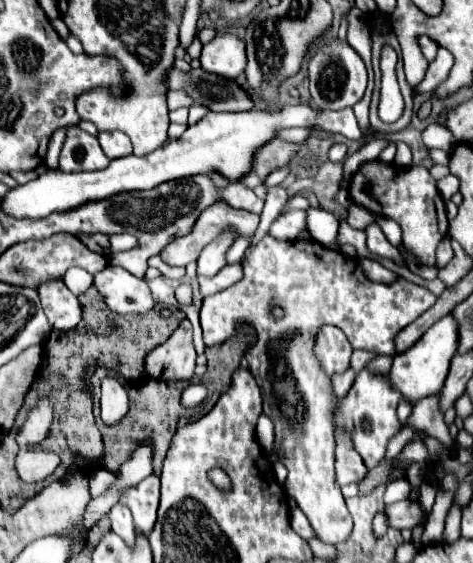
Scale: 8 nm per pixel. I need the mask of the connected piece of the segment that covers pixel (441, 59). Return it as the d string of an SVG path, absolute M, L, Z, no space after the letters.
M439 47L439 55L435 57L433 63L429 63L427 75L421 81L419 89L415 89L415 91L417 93L433 93L437 89L437 85L441 85L449 77L451 67L453 67L453 55L447 49Z

